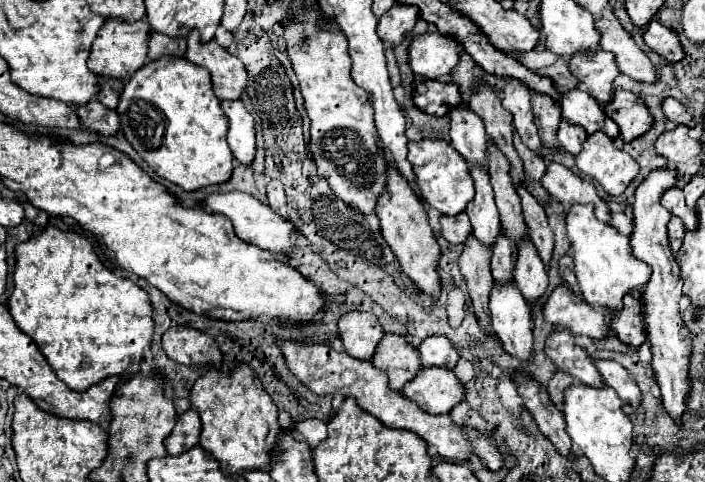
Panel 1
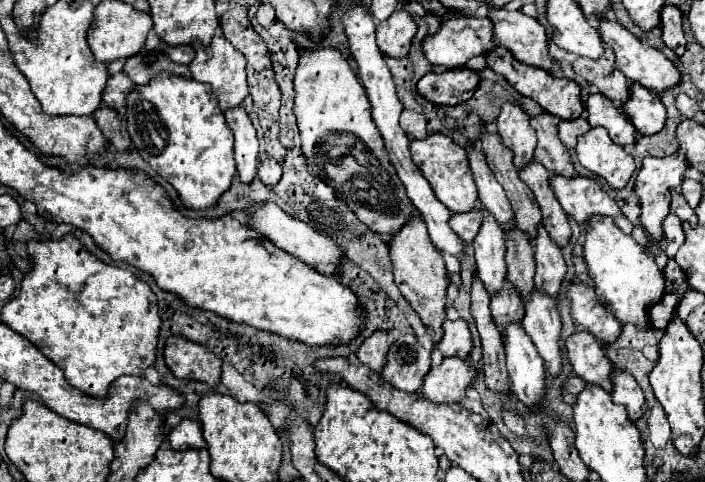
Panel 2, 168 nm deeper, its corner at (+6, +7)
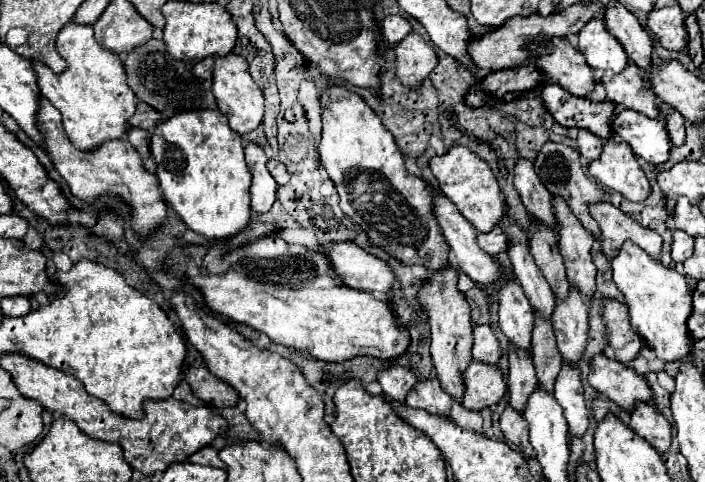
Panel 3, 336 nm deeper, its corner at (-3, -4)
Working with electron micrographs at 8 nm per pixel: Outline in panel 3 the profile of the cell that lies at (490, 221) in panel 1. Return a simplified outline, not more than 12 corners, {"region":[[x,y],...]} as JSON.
{"region":[[520,284],[500,288],[498,322],[532,354],[534,312]]}

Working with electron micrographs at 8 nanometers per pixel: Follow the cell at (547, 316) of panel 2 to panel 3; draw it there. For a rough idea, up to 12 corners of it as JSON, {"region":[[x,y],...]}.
{"region":[[562,364],[554,398],[564,410],[568,434],[588,430],[580,372]]}

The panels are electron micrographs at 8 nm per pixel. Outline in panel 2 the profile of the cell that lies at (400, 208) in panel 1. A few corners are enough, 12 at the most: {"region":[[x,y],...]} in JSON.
{"region":[[415,213],[391,235],[389,255],[403,297],[441,339],[441,251]]}

